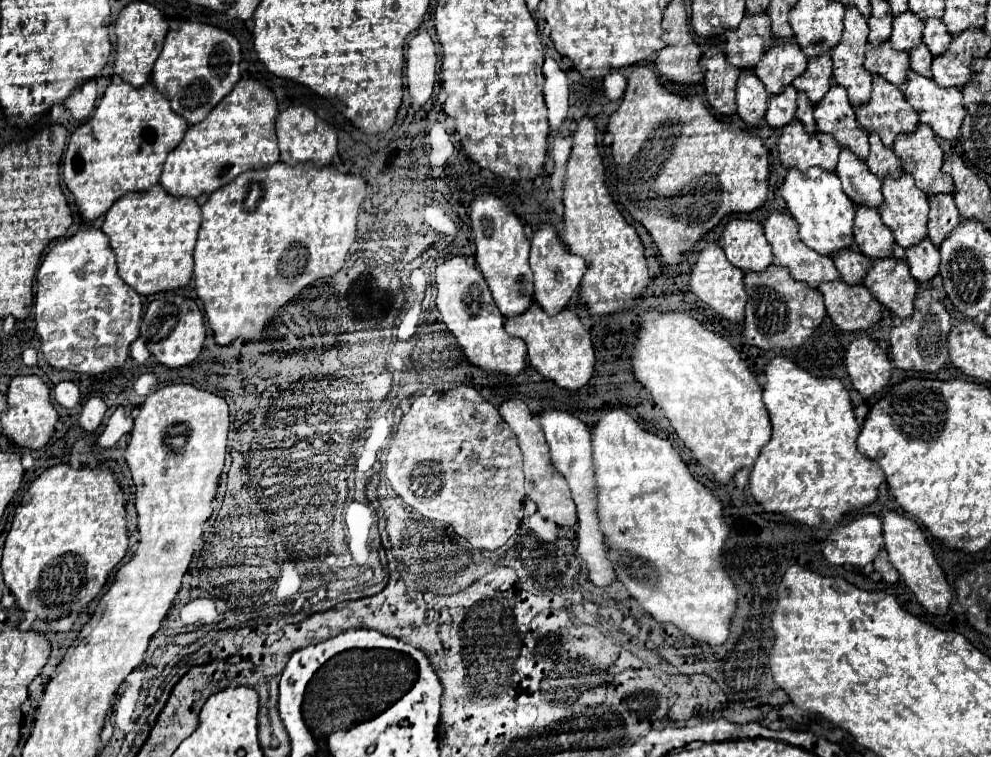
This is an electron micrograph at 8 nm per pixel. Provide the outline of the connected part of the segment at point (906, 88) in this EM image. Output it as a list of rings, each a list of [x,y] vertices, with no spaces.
[[[909,71],[907,79],[903,83],[903,93],[905,93],[907,101],[911,103],[911,107],[919,113],[921,123],[927,123],[943,139],[953,141],[959,137],[959,127],[961,127],[961,121],[965,117],[965,107],[963,107],[963,97],[961,97],[959,87],[939,87],[935,83],[935,79],[923,77],[915,71]]]

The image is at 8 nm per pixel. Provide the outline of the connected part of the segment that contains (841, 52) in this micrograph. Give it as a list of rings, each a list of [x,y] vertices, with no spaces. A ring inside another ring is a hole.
[[[847,7],[845,29],[841,41],[831,49],[833,81],[847,89],[851,105],[865,103],[871,95],[871,73],[863,67],[863,51],[867,49],[867,19],[857,7]]]

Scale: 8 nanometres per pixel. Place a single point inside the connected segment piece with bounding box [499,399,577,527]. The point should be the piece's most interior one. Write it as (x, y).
(544, 484)

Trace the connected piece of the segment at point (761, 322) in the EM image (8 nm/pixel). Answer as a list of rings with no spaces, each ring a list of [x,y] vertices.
[[[769,265],[765,271],[745,271],[745,289],[747,289],[747,305],[743,319],[743,333],[749,345],[755,345],[765,351],[787,351],[799,347],[811,337],[811,331],[823,321],[825,305],[823,295],[817,289],[807,287],[807,283],[791,277],[787,267]]]

